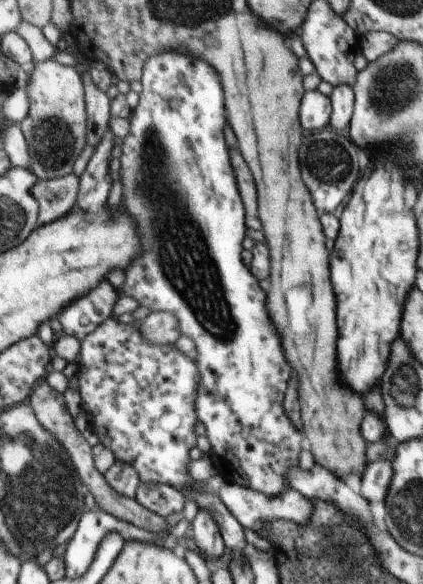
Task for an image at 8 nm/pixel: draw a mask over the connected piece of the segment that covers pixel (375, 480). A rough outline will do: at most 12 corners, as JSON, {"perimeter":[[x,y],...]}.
{"perimeter":[[392,462],[369,463],[360,494],[385,501],[393,477]]}

